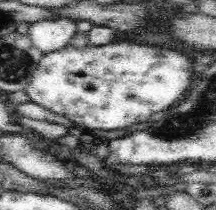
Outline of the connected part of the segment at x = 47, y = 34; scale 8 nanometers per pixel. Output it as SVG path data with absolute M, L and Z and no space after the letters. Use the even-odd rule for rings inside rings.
M45 18L29 26L28 36L33 47L41 52L52 52L69 44L77 27L77 23L73 20Z

